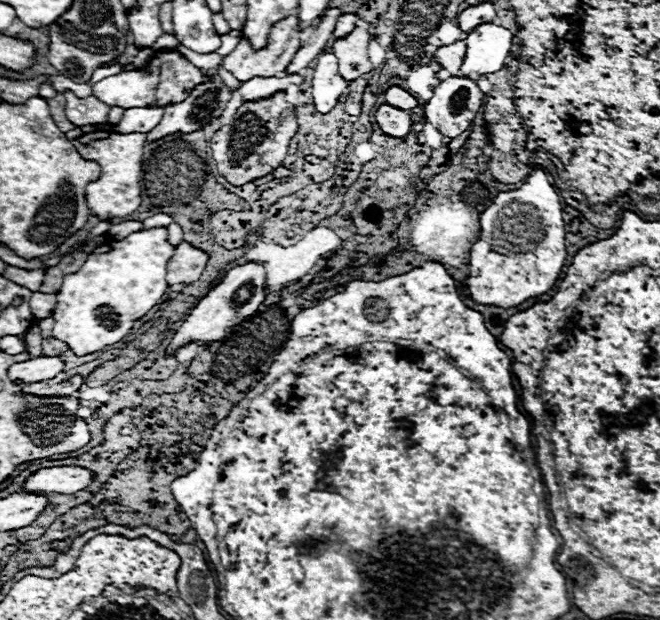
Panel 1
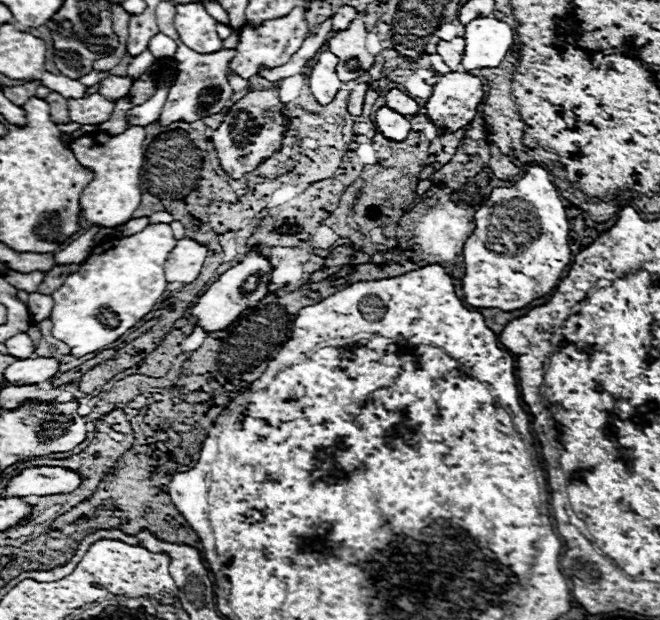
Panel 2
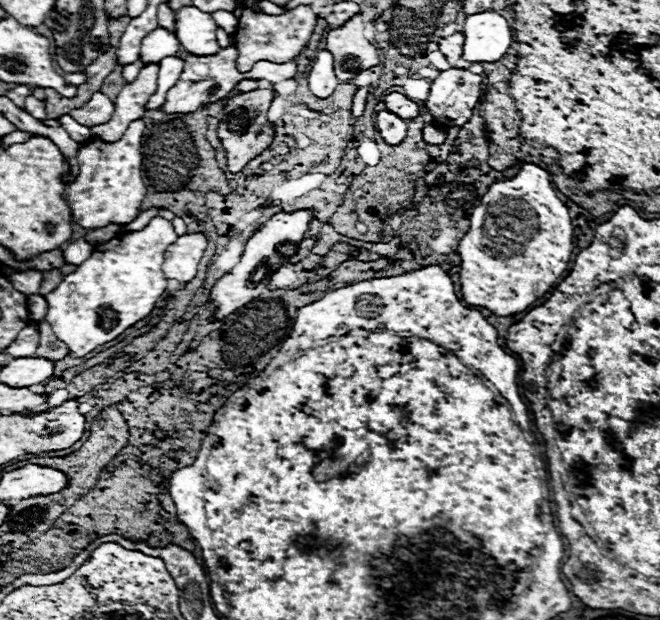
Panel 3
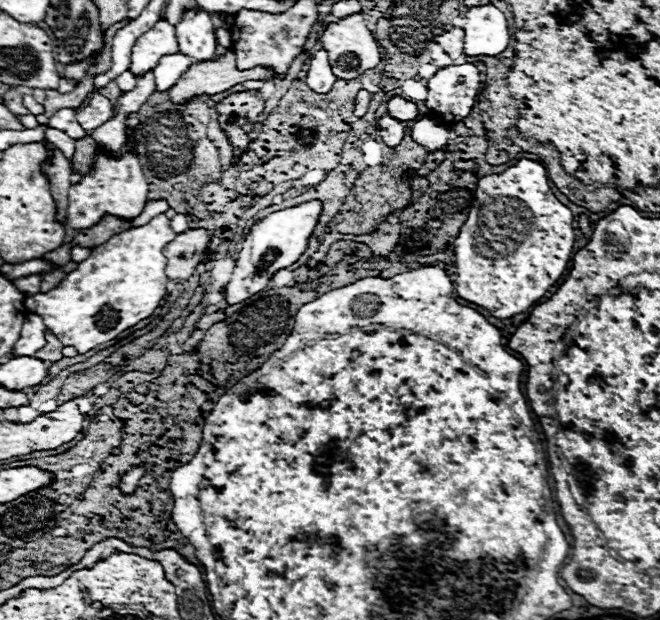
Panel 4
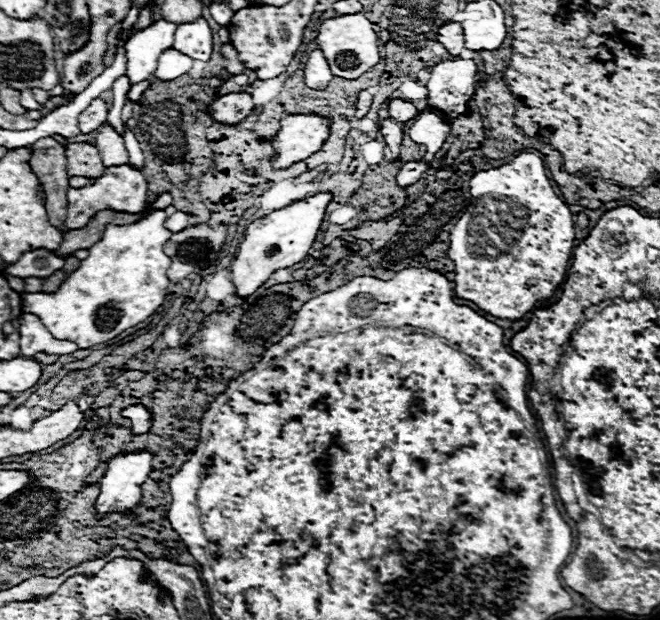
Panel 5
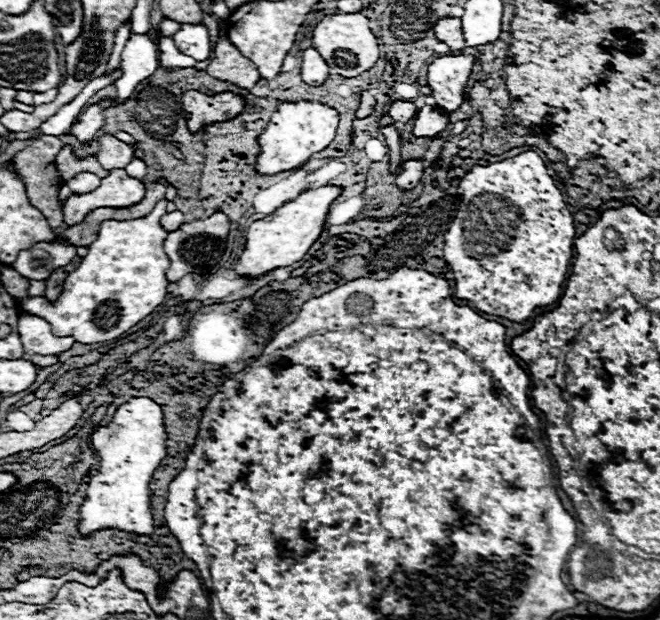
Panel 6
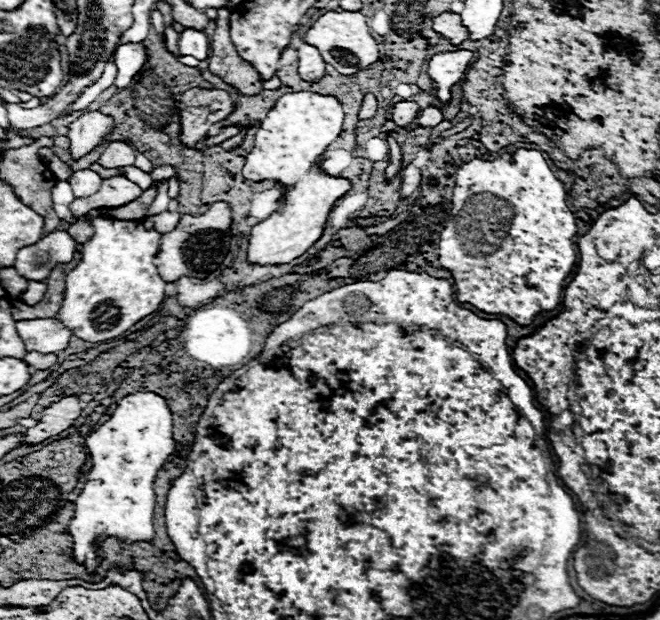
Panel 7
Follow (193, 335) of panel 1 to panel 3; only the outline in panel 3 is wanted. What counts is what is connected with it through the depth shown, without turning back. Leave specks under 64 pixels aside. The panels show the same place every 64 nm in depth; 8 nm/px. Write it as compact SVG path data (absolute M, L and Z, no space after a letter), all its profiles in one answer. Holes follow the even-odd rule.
M300 210L300 212L292 212L292 214L274 214L244 246L244 254L242 260L226 274L222 276L210 290L210 302L216 302L216 310L212 312L212 316L208 318L210 322L218 322L218 320L226 320L230 314L234 314L236 310L240 310L242 306L246 306L248 302L252 302L254 298L258 298L264 292L264 286L268 284L270 276L280 268L280 264L284 262L284 256L276 250L276 244L280 242L294 242L300 244L304 232L308 230L308 222L310 222L310 212L308 210Z

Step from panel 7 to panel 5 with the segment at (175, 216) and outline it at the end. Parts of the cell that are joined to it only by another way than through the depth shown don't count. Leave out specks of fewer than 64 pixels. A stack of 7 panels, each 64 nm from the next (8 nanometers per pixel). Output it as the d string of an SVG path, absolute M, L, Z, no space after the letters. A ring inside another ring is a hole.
M176 212L176 214L168 216L168 220L166 220L166 228L172 230L172 232L184 230L186 226L190 226L190 224L188 224L188 216L184 212Z

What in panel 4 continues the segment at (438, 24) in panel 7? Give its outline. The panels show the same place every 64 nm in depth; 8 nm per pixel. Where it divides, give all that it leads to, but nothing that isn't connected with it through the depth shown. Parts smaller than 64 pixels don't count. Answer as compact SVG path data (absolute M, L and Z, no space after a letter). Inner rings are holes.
M452 28L450 32L444 32L442 36L438 36L436 42L442 46L442 50L444 50L454 62L462 60L462 56L464 56L464 48L462 48L462 46L464 46L464 30Z

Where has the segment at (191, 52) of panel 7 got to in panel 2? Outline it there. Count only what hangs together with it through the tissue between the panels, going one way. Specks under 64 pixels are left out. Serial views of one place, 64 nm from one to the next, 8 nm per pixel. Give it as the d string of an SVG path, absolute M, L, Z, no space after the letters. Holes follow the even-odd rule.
M202 2L176 4L174 24L180 40L188 48L200 54L210 54L220 50L222 40L216 34L216 20L206 12Z

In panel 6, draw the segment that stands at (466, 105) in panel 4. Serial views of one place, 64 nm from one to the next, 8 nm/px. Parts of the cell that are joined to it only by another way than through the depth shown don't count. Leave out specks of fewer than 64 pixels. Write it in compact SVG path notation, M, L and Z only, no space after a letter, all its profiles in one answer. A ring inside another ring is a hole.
M440 56L428 66L428 88L436 106L454 112L464 102L464 90L472 74L474 56Z

